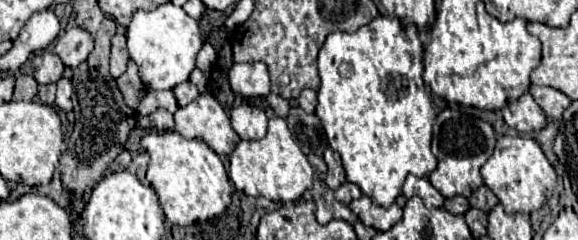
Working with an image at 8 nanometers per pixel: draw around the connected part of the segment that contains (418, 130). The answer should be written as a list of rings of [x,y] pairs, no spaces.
[[[379,16],[361,26],[355,34],[333,32],[319,50],[319,104],[315,114],[327,134],[329,146],[339,152],[347,182],[353,182],[361,192],[379,206],[391,206],[401,194],[407,174],[429,176],[437,158],[431,152],[431,126],[435,120],[433,100],[423,84],[423,46],[415,26],[401,28],[397,18]]]

